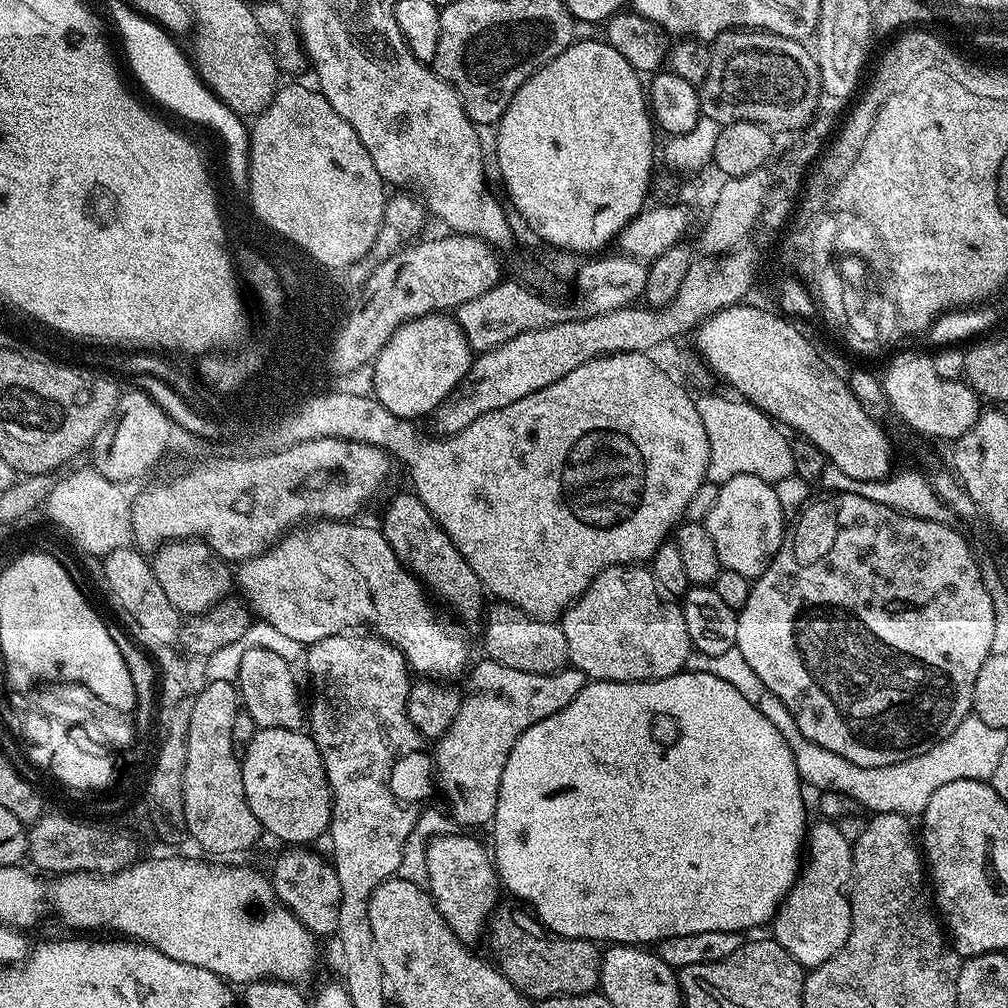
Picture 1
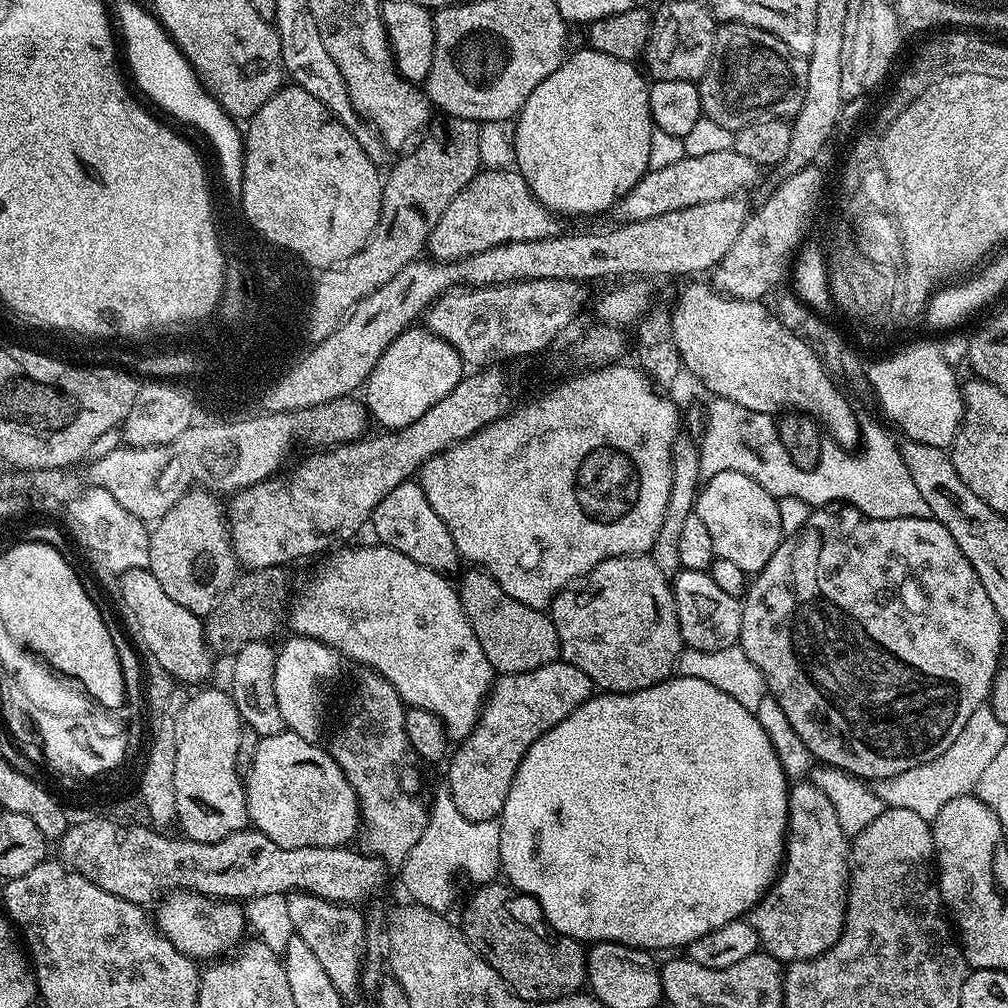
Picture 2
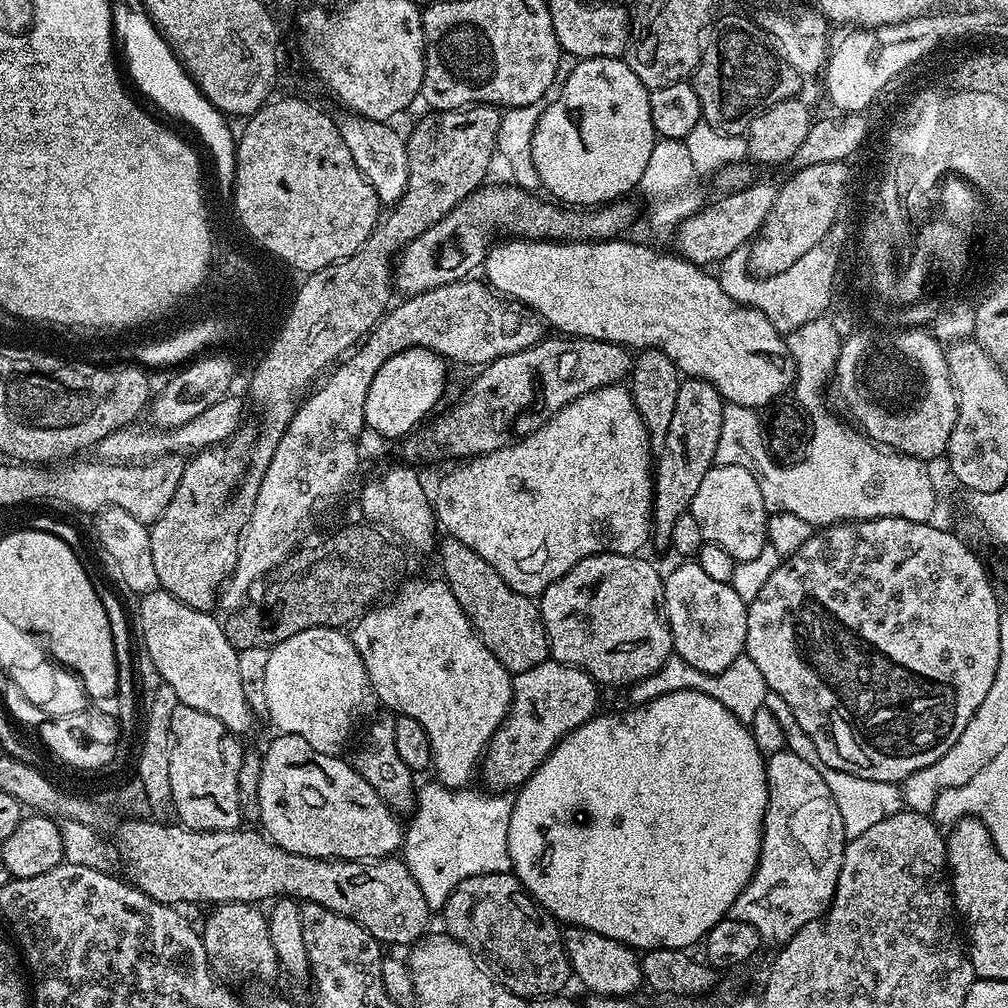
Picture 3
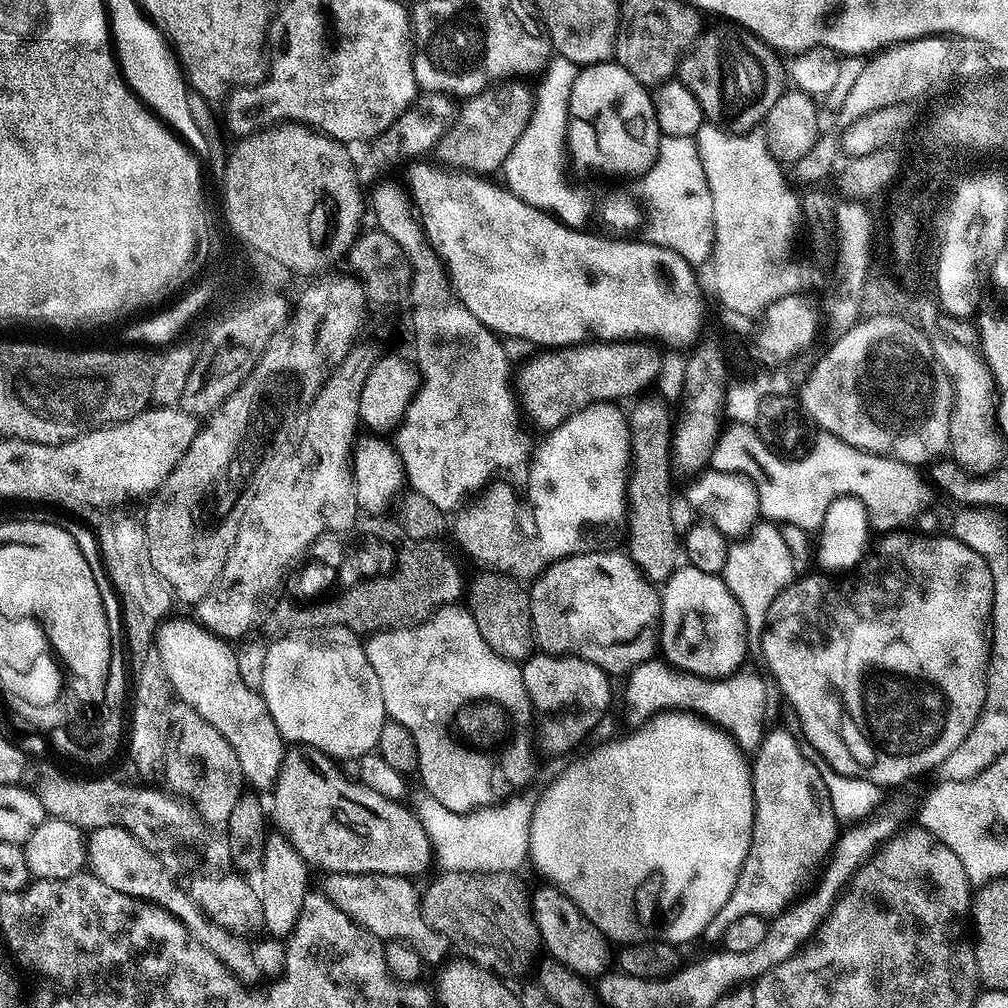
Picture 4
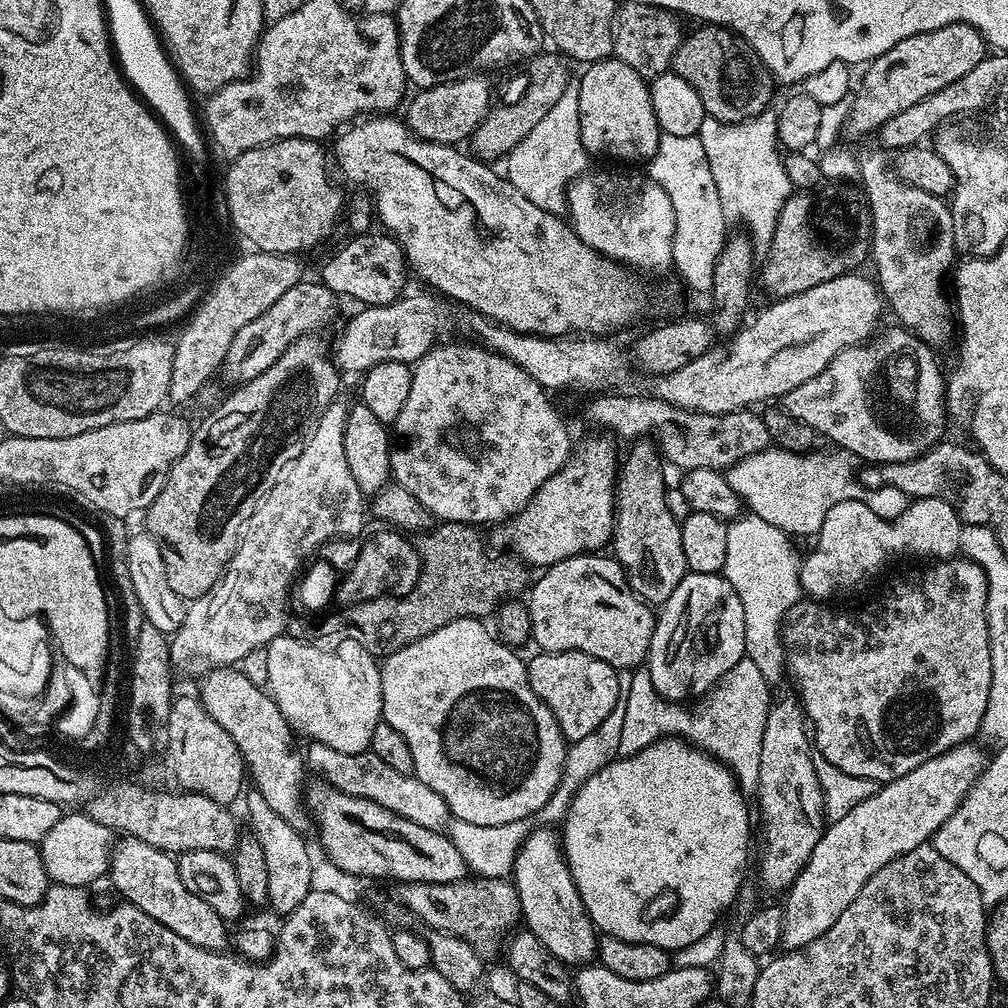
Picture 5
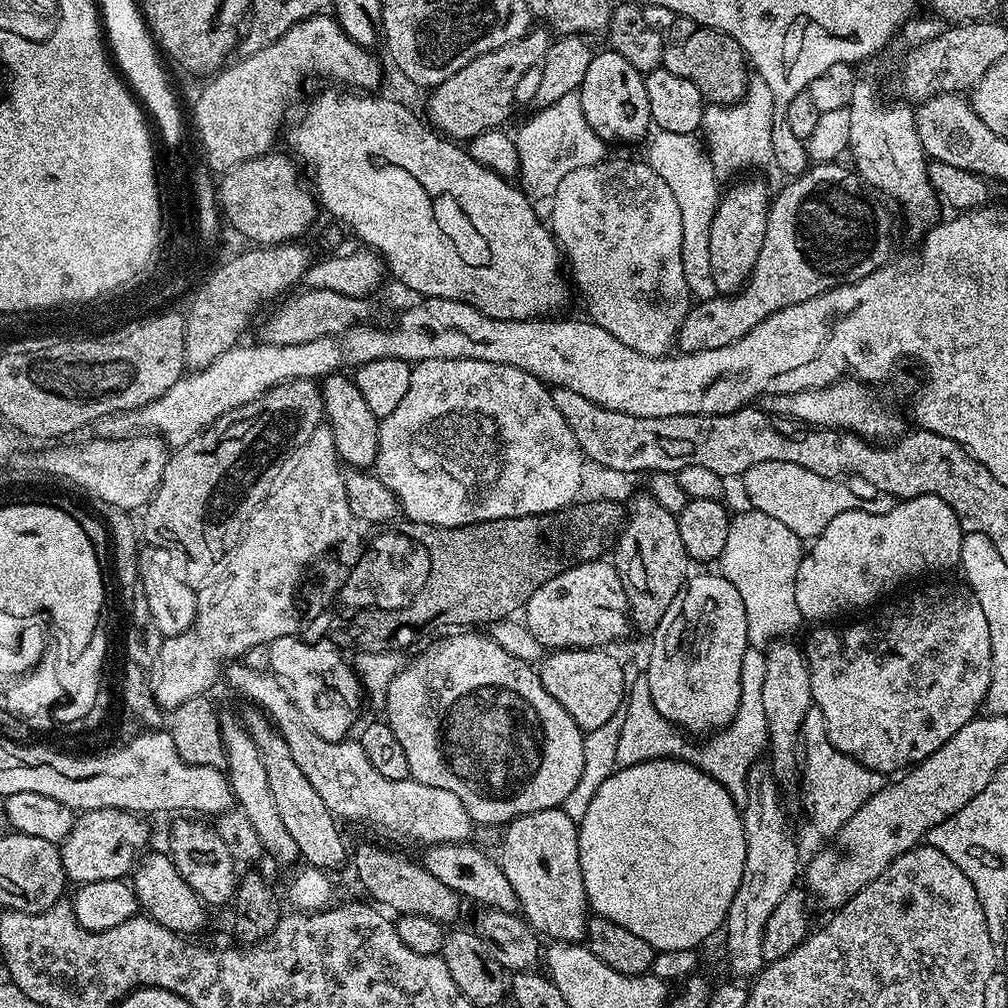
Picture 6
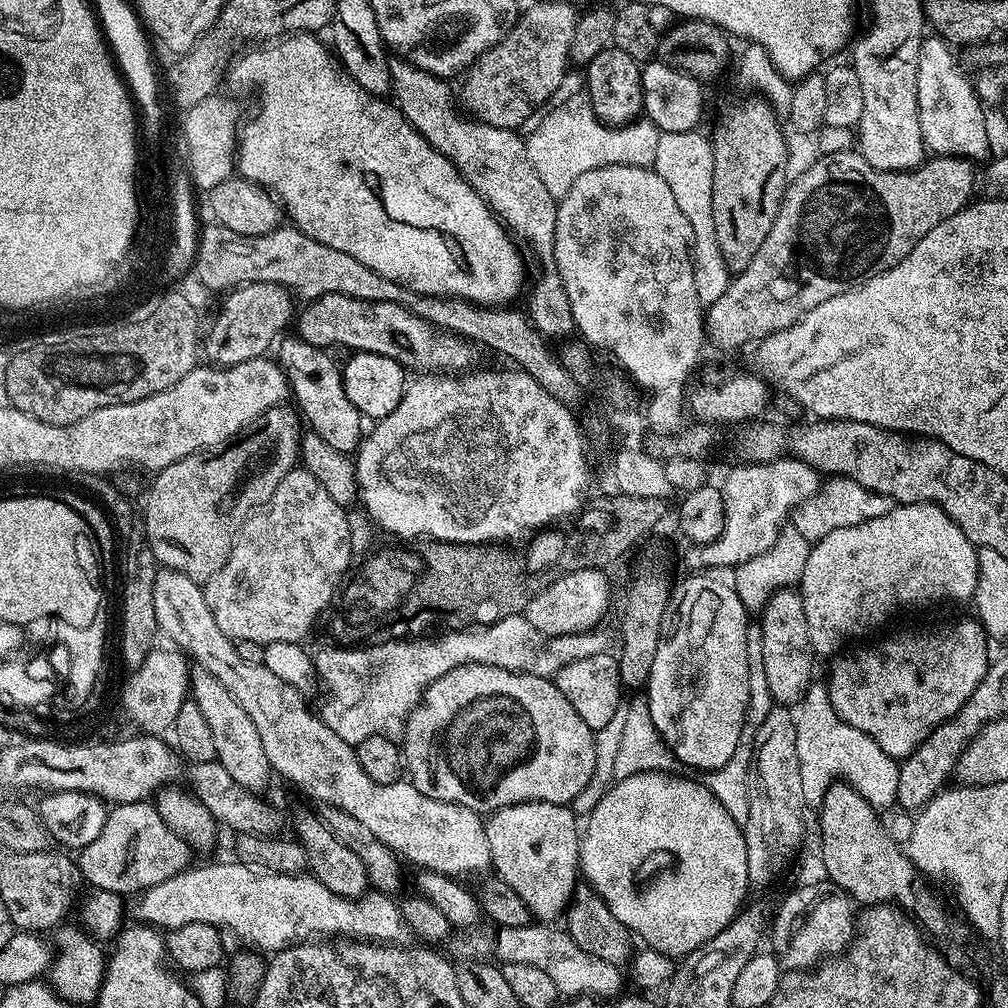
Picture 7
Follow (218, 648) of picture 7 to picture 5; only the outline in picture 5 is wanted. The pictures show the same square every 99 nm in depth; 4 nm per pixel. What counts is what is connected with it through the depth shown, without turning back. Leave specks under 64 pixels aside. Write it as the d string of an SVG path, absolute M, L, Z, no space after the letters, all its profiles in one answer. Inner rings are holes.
M309 743L306 751L306 764L309 769L317 772L323 783L331 788L337 788L358 798L366 798L370 802L378 802L386 810L406 818L410 822L416 822L418 826L427 828L443 829L449 823L450 813L446 802L426 782L422 782L416 775L407 776L398 774L398 770L390 770L382 758L378 758L371 750L360 753L342 753L331 749L330 746Z

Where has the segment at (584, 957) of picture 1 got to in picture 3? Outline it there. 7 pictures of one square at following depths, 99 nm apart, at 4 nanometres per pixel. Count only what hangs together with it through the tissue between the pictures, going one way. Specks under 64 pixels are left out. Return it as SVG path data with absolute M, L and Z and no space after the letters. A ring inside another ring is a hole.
M511 871L478 874L458 882L442 915L443 931L455 940L463 940L483 967L515 996L555 996L563 993L568 980L573 979L561 925L524 891L523 882Z

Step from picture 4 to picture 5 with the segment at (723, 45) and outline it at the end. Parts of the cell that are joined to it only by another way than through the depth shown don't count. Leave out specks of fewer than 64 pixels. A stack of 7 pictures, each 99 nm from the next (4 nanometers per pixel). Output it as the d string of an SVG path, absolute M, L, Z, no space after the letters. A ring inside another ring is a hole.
M705 23L697 32L683 37L672 59L671 71L677 72L702 98L709 117L726 124L742 123L754 118L772 104L774 81L768 67L737 32L718 24Z

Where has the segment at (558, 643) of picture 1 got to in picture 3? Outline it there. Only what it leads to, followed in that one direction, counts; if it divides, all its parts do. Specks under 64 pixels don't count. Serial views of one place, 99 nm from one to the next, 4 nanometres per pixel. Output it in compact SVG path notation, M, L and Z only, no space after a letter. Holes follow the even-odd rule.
M445 535L439 541L439 552L444 583L454 598L458 598L458 606L462 606L466 618L471 622L478 638L482 638L486 650L490 650L490 654L502 662L505 670L513 674L534 670L534 666L549 659L546 626L542 622L540 605L533 597L518 594L506 586L502 574L498 574L498 570L494 570L486 558L478 558L470 546L458 542L458 538Z

